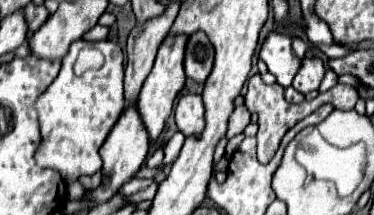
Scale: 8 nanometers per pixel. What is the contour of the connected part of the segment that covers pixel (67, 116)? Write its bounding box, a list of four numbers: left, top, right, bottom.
[34,39,124,183]

